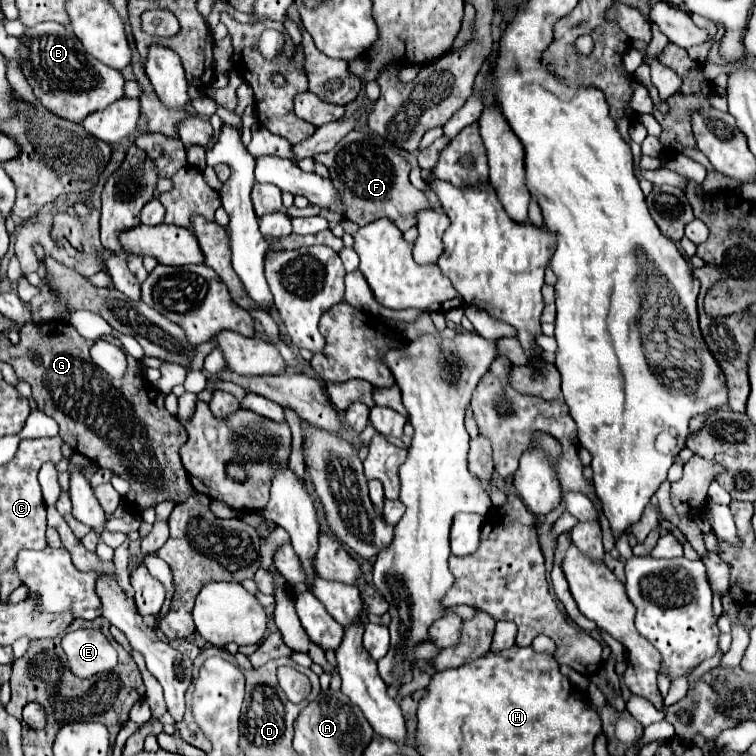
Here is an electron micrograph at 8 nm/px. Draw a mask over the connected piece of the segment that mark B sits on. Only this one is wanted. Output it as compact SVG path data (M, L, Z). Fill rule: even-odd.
M42 22L28 28L20 38L20 56L22 72L34 94L42 106L60 118L82 122L88 114L104 110L112 102L124 98L124 76L100 60L86 56L76 34L58 22Z

